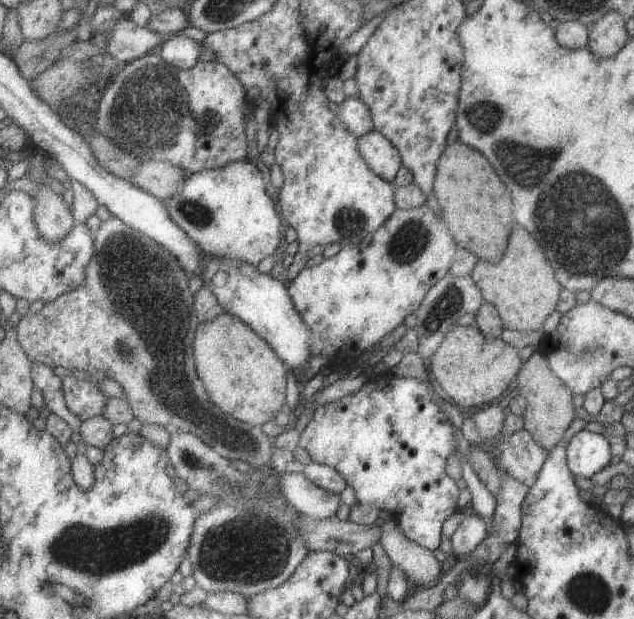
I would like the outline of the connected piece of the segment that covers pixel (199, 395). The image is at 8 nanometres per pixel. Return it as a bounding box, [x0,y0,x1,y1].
[18,216,275,471]

